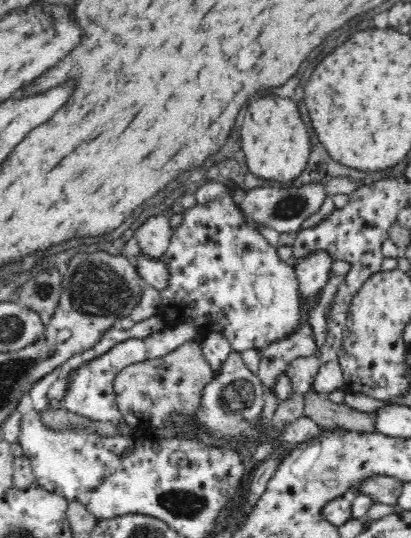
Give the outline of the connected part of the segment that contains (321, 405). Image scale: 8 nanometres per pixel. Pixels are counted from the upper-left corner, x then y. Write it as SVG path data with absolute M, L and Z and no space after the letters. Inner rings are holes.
M316 392L305 395L305 416L312 418L322 428L360 433L377 432L374 412L366 413L344 404L334 404L329 399L320 398Z

